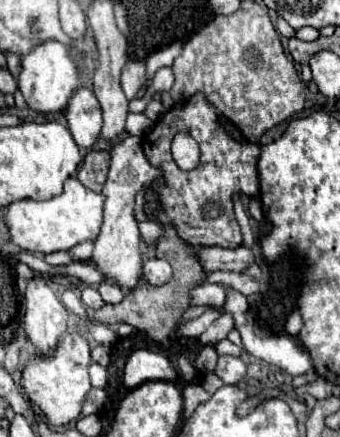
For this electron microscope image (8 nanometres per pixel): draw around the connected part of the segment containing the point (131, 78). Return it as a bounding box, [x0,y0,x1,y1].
[121,61,149,99]

